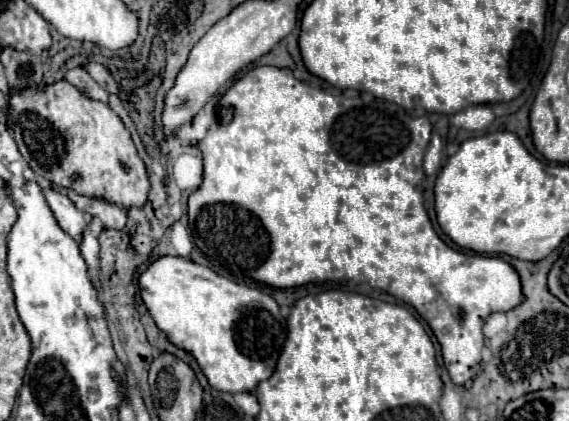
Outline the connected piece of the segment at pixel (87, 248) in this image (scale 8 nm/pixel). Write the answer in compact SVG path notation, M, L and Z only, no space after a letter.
M90 229L84 233L84 239L80 241L80 253L90 269L90 277L94 281L94 285L98 287L98 239L92 237Z

